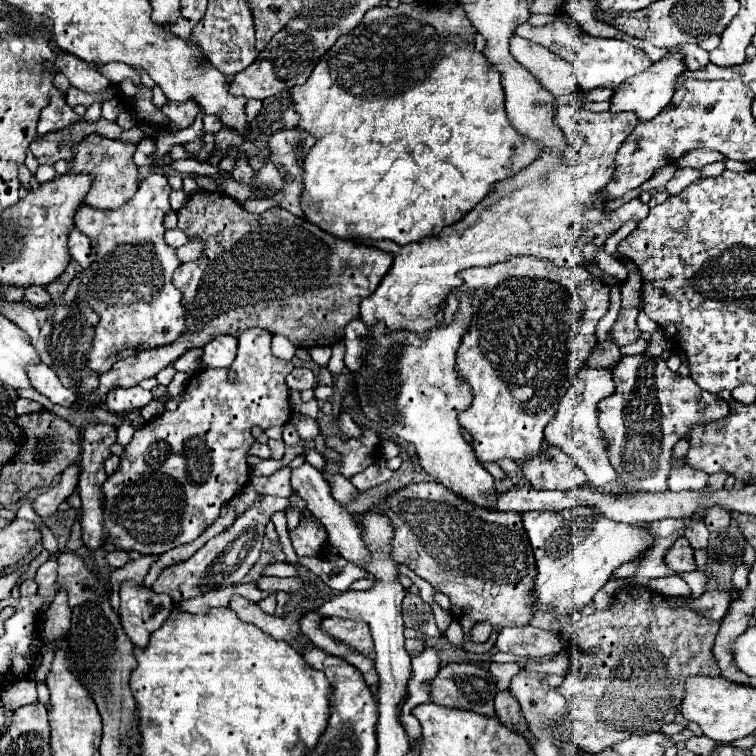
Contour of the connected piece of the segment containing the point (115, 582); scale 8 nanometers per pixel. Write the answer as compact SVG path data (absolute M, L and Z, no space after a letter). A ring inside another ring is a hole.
M141 556L137 560L129 560L123 568L117 568L109 574L109 582L111 582L111 606L115 606L115 610L119 608L119 584L123 580L135 580L137 584L141 584L151 568L153 562L157 562L159 556Z

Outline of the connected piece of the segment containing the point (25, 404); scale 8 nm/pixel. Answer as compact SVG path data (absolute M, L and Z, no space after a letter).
M19 398L19 400L15 402L15 410L17 410L17 414L31 414L31 412L39 412L39 410L43 410L43 406L41 406L39 402Z

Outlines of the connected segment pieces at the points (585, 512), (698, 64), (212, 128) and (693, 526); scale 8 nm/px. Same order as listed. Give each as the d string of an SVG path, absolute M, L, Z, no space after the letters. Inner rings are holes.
M585 506L557 512L525 512L521 518L539 570L535 578L535 606L551 604L555 614L561 616L591 602L595 592L611 578L615 568L631 562L653 544L653 536L647 528L639 524L613 522Z
M681 44L679 48L683 48L687 52L687 68L689 70L701 70L703 66L709 64L709 52L701 50L695 44Z
M205 116L203 118L203 130L201 130L201 136L205 134L217 134L221 130L221 122L217 116Z
M691 520L685 532L685 538L689 540L693 550L705 550L707 548L707 538L709 538L709 530L705 526L703 520Z

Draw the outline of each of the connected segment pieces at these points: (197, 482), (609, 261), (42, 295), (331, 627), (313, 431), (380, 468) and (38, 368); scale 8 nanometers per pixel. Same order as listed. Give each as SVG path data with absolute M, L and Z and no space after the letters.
M249 328L239 336L237 358L229 368L237 372L237 382L229 382L227 368L207 368L199 376L191 376L177 410L165 410L161 416L143 424L125 446L119 470L103 484L105 540L113 542L121 550L163 554L175 546L193 542L203 530L207 530L217 520L221 506L239 494L249 482L247 456L255 442L251 428L259 426L267 430L289 422L291 405L285 376L291 372L291 366L291 361L271 354L271 334L263 328Z
M605 250L603 252L599 252L599 256L597 256L597 260L595 260L597 264L599 264L599 268L605 272L605 274L611 274L613 278L617 278L619 280L619 288L623 286L623 282L627 280L627 268L617 260L617 258L613 258L613 256L609 256Z
M29 286L25 288L25 302L29 304L49 304L51 302L51 296L45 292L45 288L39 288L39 286Z
M323 618L321 628L329 632L333 638L347 642L355 650L359 650L367 658L375 658L375 648L373 648L373 638L367 622L361 620L347 620L347 618Z
M299 416L299 418L291 418L291 424L297 426L297 432L303 440L315 440L319 434L319 426L313 418L309 416Z
M377 460L373 466L369 466L367 470L363 470L361 474L355 474L351 478L351 484L359 490L359 492L365 492L373 486L379 486L381 482L389 480L393 476L393 472L389 468L385 468L385 462L383 460Z
M43 362L29 364L29 366L25 368L25 372L27 372L27 376L29 376L31 386L33 386L39 394L47 396L53 404L59 404L59 406L69 408L69 406L77 400L77 394L71 392L69 388L65 388L65 386L59 382L59 378L55 376L55 372L53 372L47 364L43 364Z

